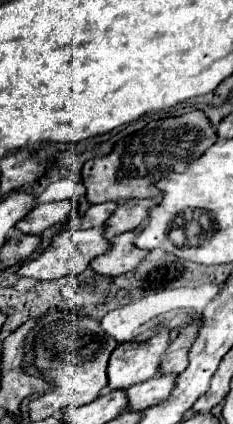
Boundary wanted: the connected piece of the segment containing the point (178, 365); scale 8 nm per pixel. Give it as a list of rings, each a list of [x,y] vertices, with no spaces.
[[[179,348],[179,350],[173,350],[173,352],[167,352],[163,356],[163,364],[161,364],[161,372],[183,372],[189,364],[189,356],[185,352],[185,348]]]

